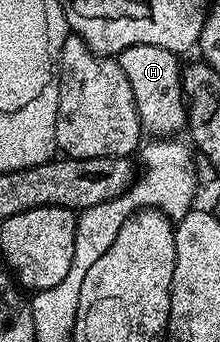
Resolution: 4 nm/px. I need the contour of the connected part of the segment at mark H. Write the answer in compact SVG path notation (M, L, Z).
M132 45L117 56L124 77L128 77L128 85L132 85L132 97L136 101L142 130L154 137L174 137L181 127L183 130L187 126L188 103L182 93L183 68L178 67L178 59L175 52L156 45Z

